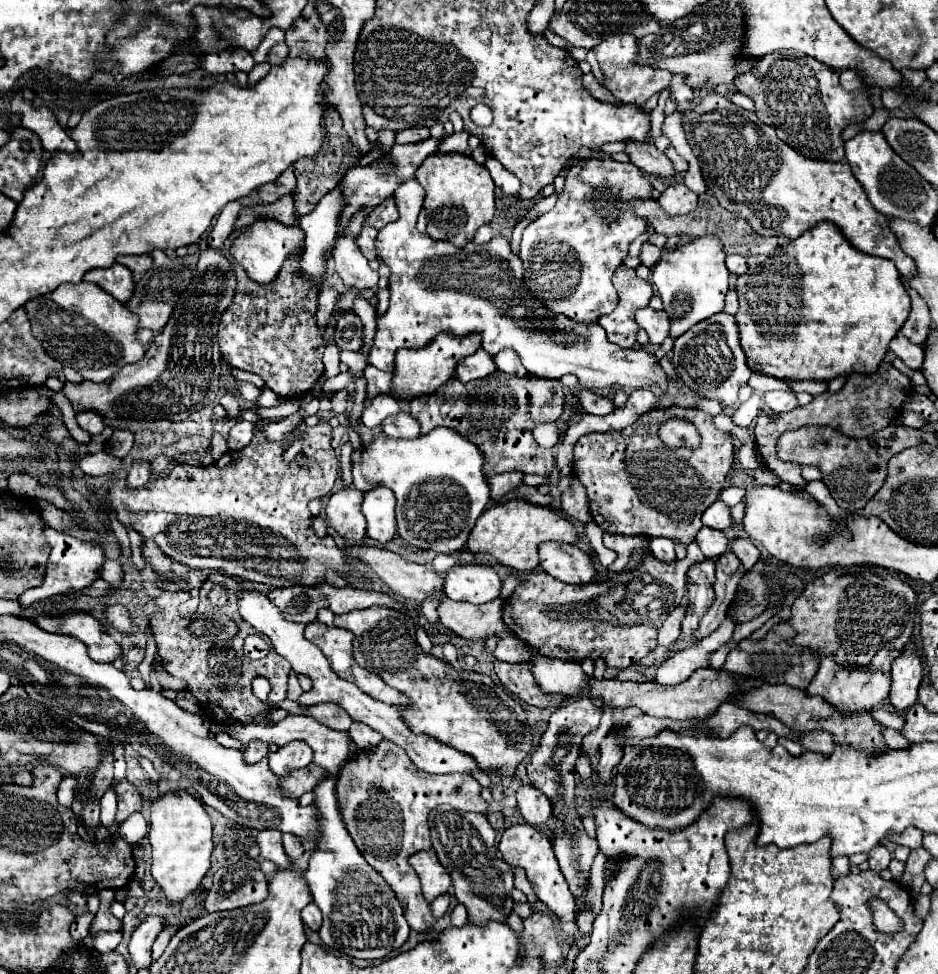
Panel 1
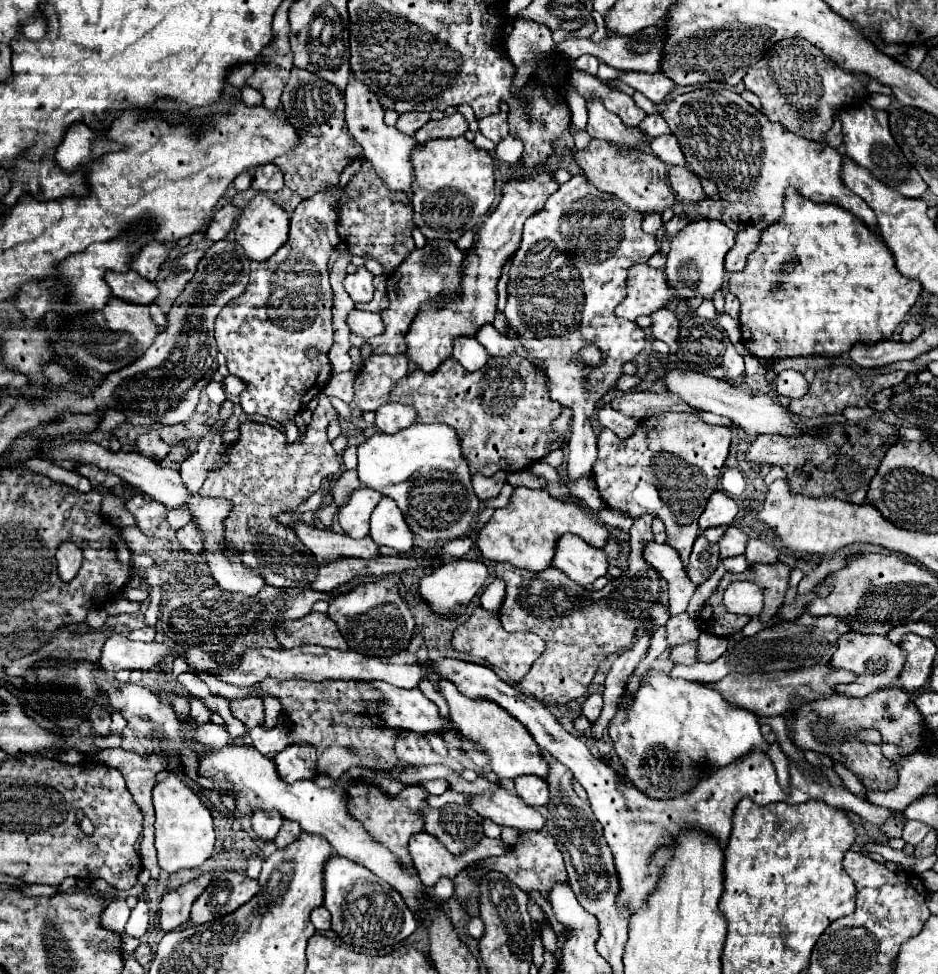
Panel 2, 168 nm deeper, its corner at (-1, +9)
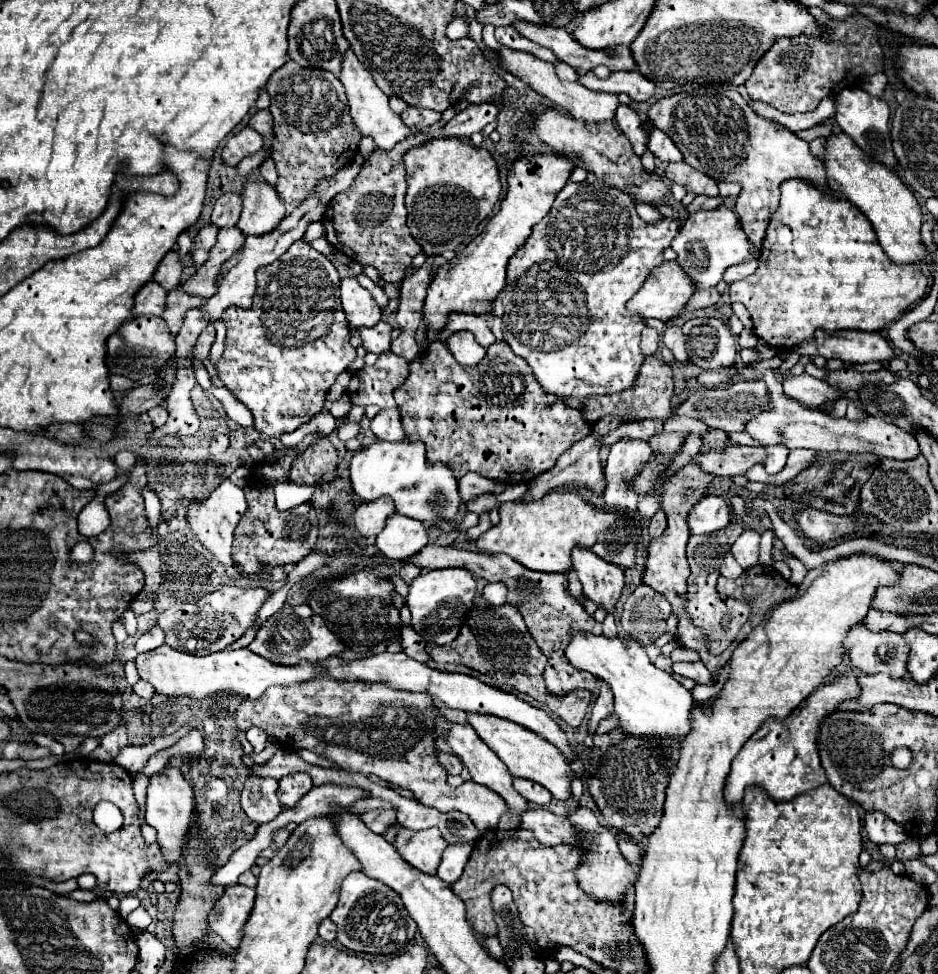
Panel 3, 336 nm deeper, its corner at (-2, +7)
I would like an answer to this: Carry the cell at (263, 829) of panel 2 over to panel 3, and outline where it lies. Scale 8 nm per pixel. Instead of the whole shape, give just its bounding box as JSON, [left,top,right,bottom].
[241,777,283,825]

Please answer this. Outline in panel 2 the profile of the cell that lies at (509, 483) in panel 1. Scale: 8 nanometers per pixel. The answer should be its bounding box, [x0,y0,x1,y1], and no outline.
[472,473,506,501]

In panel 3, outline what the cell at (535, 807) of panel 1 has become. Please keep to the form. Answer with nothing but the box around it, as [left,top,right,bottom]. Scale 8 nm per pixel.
[513,777,551,807]

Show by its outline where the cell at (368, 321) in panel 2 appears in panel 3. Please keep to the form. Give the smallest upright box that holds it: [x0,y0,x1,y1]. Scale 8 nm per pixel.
[357,321,391,353]

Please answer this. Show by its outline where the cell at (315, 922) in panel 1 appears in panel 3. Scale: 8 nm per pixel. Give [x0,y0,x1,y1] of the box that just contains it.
[319,919,337,943]

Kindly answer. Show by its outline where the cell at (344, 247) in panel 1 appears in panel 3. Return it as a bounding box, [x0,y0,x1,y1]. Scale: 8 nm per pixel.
[341,279,381,327]

